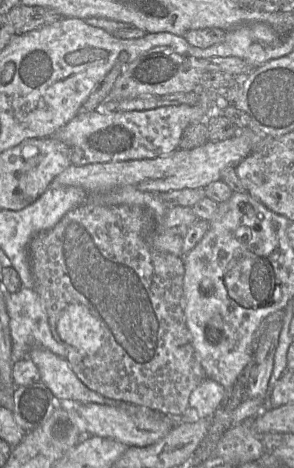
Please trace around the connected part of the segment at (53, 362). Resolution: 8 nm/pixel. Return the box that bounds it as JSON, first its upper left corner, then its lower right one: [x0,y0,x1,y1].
[29,347,140,411]

